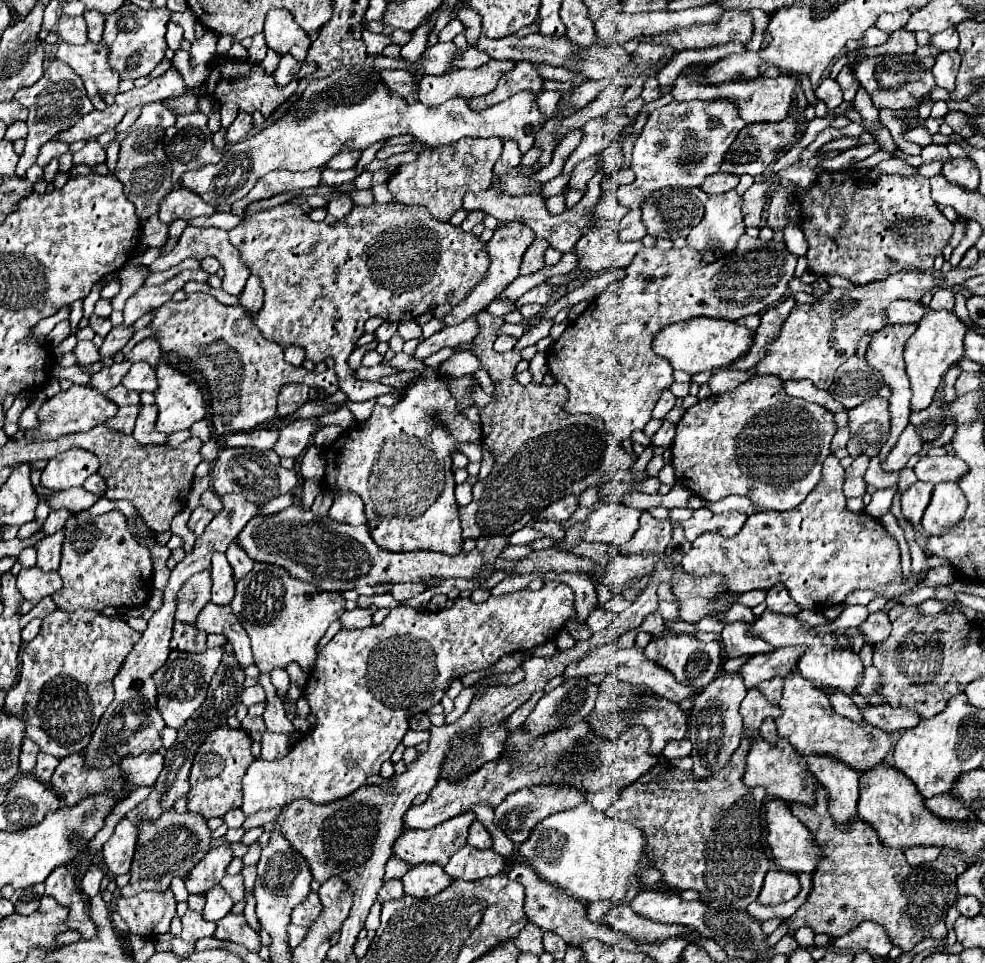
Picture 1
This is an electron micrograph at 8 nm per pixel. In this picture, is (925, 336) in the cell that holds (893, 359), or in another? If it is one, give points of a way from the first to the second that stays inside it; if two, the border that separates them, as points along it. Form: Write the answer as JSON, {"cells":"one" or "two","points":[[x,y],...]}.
{"cells":"two","points":[[912,413],[910,407],[912,392],[909,377],[905,372],[904,351],[906,345],[908,345],[909,338],[917,331],[918,323]]}

